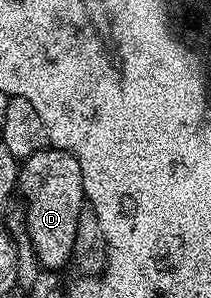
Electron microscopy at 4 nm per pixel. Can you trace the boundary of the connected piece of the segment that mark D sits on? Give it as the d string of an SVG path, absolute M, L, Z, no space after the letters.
M47 147L25 158L18 171L17 192L26 202L28 235L43 270L62 269L71 264L76 243L76 227L86 201L86 187L80 163L68 151Z

